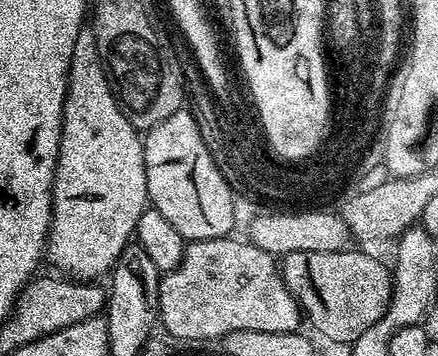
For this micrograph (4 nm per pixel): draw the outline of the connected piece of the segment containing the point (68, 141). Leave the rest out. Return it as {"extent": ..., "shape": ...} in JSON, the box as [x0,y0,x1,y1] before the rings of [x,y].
{"extent":[45,26,149,282],"shape":[[[84,26],[77,34],[77,42],[73,42],[73,58],[69,62],[69,78],[67,79],[67,97],[63,107],[63,133],[59,143],[59,157],[57,158],[57,167],[55,168],[55,181],[51,187],[51,228],[47,231],[47,246],[45,256],[48,261],[52,260],[60,273],[66,274],[71,278],[78,278],[83,282],[94,281],[102,274],[110,273],[114,268],[116,260],[123,252],[123,247],[132,239],[135,226],[141,214],[149,206],[147,198],[147,179],[145,178],[145,158],[143,157],[143,136],[140,129],[133,127],[129,118],[121,107],[117,99],[117,93],[112,85],[111,77],[107,75],[106,68],[103,67],[103,59],[97,50],[97,38],[95,32],[90,26]]]}

